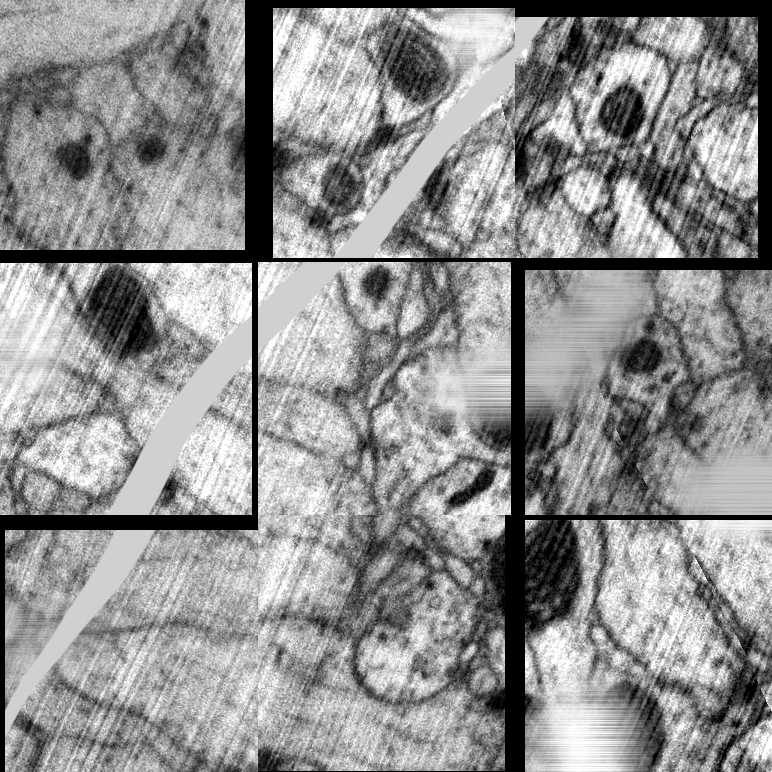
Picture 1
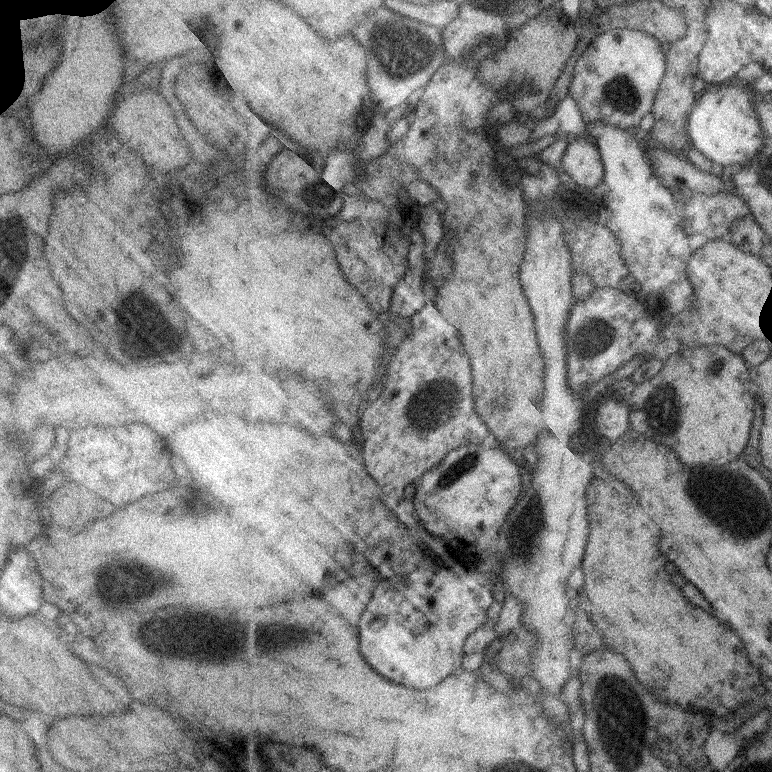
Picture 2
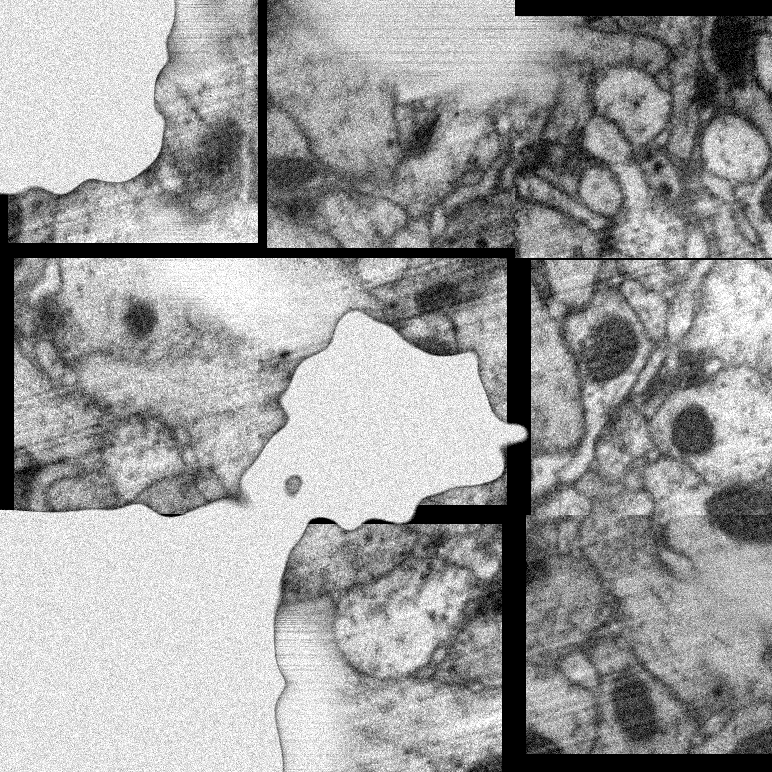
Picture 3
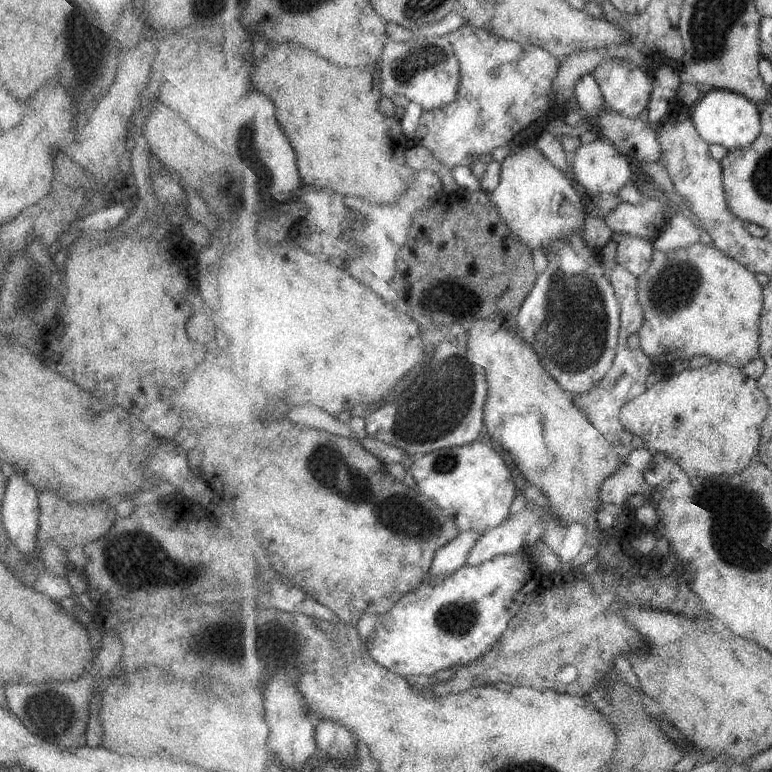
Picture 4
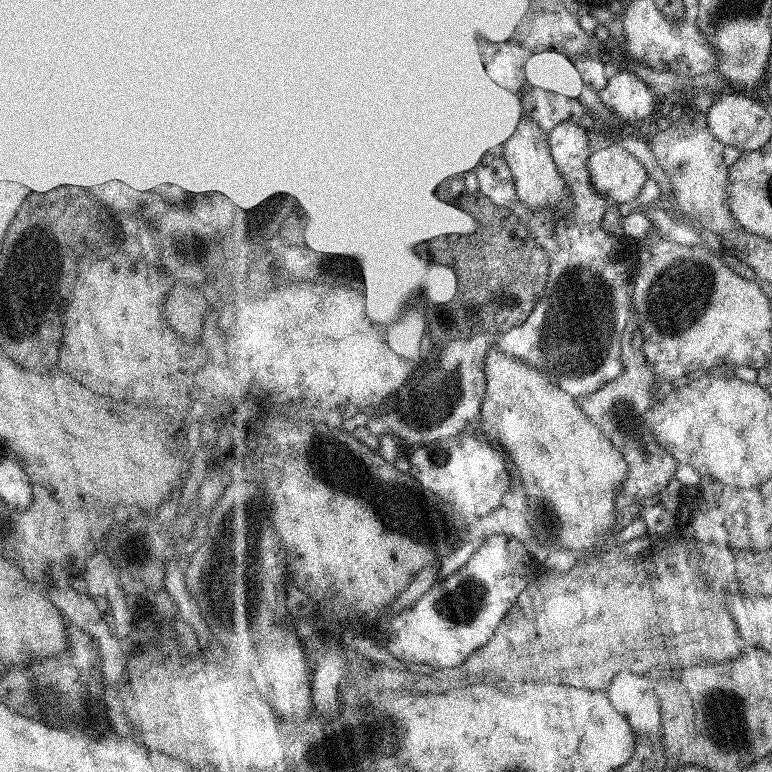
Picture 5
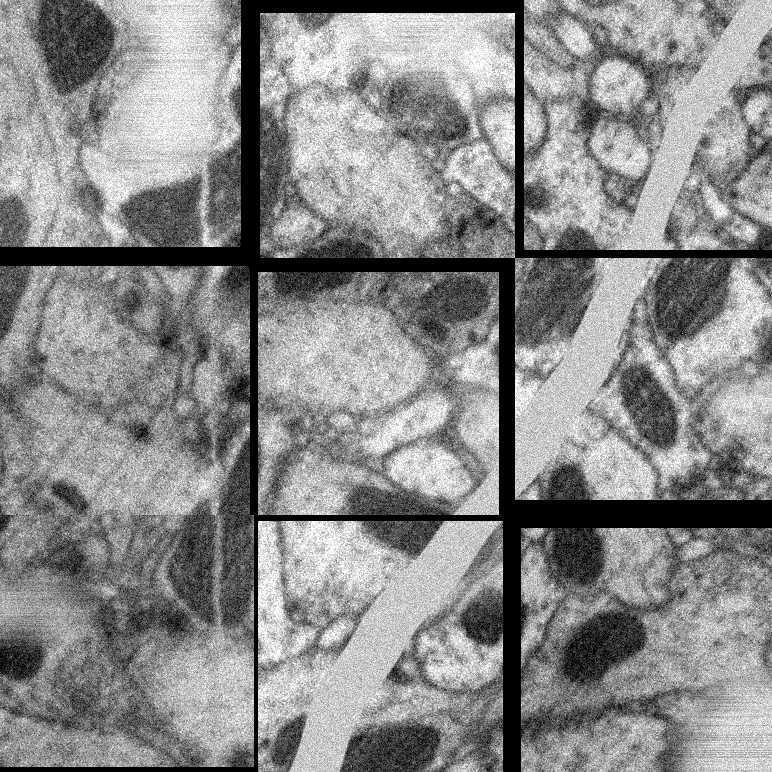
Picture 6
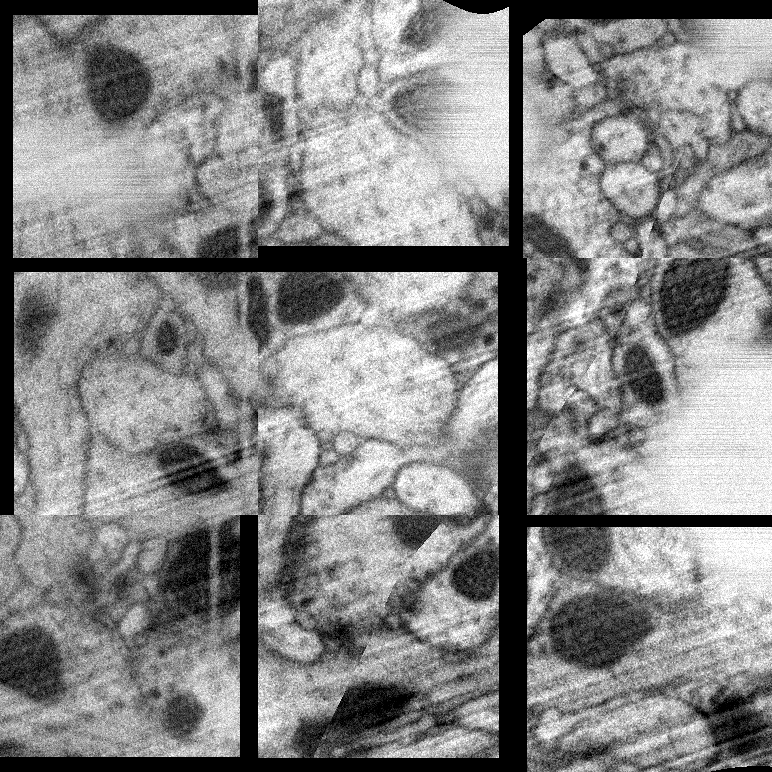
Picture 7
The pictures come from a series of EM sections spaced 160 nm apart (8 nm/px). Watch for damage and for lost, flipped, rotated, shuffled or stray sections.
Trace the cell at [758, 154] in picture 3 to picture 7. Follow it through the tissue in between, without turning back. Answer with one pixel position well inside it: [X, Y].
[765, 107]

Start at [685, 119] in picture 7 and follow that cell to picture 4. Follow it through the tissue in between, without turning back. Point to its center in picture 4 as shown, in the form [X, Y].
[698, 178]

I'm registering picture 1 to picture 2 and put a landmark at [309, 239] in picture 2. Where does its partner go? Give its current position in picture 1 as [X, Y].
[307, 239]

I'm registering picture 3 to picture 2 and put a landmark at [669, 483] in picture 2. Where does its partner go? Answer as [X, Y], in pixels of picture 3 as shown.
[697, 498]

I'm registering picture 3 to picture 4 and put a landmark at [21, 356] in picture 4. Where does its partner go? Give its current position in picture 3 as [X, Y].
[26, 348]

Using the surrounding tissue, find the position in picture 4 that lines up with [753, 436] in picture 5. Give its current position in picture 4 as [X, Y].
[744, 429]

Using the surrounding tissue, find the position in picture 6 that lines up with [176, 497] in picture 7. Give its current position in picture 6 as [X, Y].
[148, 467]

